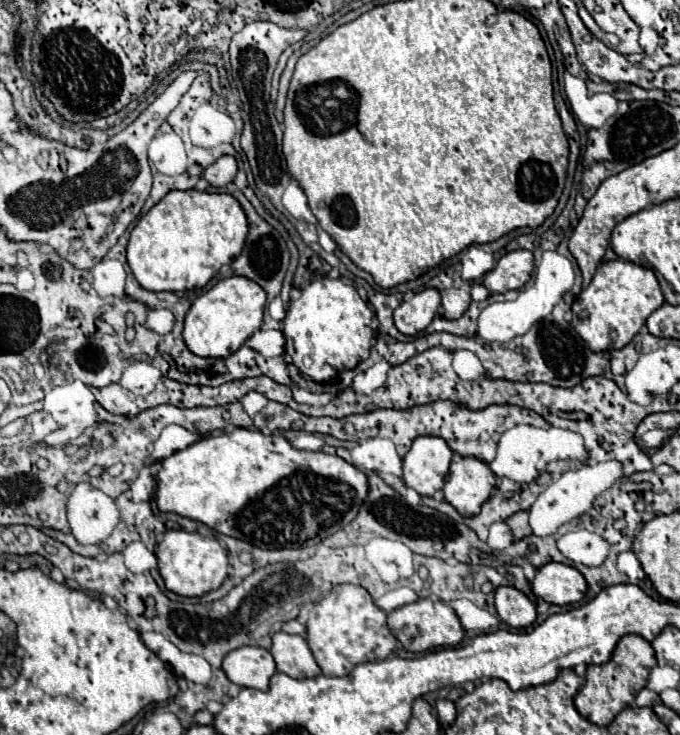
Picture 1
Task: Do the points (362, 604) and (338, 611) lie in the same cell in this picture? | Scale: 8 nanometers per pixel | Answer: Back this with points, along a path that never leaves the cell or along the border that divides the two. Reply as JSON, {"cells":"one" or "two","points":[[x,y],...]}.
{"cells":"one","points":[[347,600]]}

